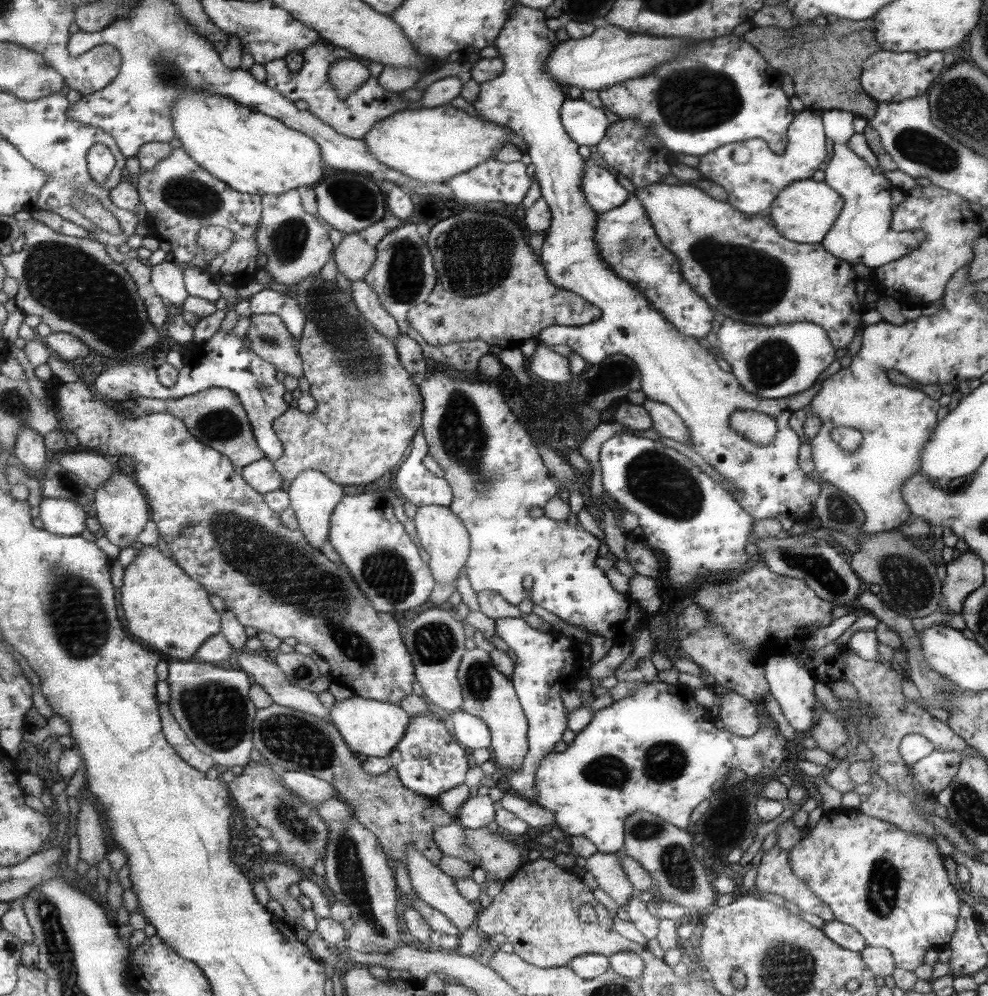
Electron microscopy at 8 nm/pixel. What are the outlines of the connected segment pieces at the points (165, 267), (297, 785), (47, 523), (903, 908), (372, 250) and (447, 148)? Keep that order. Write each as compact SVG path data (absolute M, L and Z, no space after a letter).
M165 260L159 266L153 266L153 288L157 296L163 296L167 304L181 308L183 302L191 296L187 292L185 276L179 264Z
M285 772L283 776L283 782L299 796L303 796L305 800L311 800L311 802L325 802L329 798L339 798L335 786L319 776L313 776L313 774L307 774L307 772Z
M43 498L39 504L43 530L57 536L79 536L87 528L87 512L73 500L51 500Z
M859 810L823 812L821 820L797 842L789 860L793 872L809 884L809 888L833 910L841 924L853 926L871 948L887 948L893 954L897 968L915 972L925 964L925 952L947 946L957 930L959 898L949 884L943 868L943 854L923 834L909 834L893 826L893 822L865 816Z
M347 234L343 236L343 242L337 248L335 260L339 264L339 272L349 280L349 282L359 282L367 280L369 272L377 264L379 258L379 248L369 246L361 234Z
M453 106L397 112L383 122L377 122L365 136L369 154L373 154L381 164L403 172L411 180L435 182L439 186L491 160L507 140L503 128L481 122Z

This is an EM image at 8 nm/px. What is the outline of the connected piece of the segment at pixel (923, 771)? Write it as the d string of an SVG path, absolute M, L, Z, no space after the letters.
M933 752L911 766L913 780L919 782L933 798L943 792L961 770L961 756L955 752Z

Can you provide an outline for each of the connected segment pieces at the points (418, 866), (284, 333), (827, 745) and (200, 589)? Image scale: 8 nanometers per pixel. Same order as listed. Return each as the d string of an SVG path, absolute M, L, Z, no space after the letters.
M409 844L409 848L407 848L407 868L409 868L409 872L411 872L413 886L415 886L417 894L419 894L419 898L423 898L423 900L425 900L429 906L433 906L435 910L447 914L447 918L449 918L461 932L471 930L471 928L477 924L479 912L477 912L477 908L473 906L473 902L467 900L467 898L459 892L459 888L457 888L457 884L455 884L455 878L449 876L443 868L439 868L433 860L429 860L429 858L417 848L417 844Z
M251 316L253 324L247 334L251 350L265 362L275 364L293 378L305 376L305 362L301 358L301 342L293 336L281 316Z
M823 712L819 716L819 722L817 726L813 726L807 736L811 736L815 742L817 742L817 748L821 748L823 752L831 754L839 748L839 746L847 746L849 744L849 738L847 738L847 730L841 722L839 716L833 716L829 712Z
M145 546L125 568L121 586L121 606L129 630L151 644L155 650L181 662L189 662L201 652L201 646L223 632L223 614L217 614L209 600L209 590L195 582L171 556L167 558L157 546Z

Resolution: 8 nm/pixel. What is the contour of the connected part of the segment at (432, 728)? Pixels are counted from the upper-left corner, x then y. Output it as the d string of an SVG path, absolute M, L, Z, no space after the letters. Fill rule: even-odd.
M433 710L411 720L405 740L401 740L401 744L393 750L391 756L369 758L363 766L365 766L365 772L375 778L385 776L395 766L407 788L429 798L441 798L445 792L465 782L469 772L469 758L465 750L467 748L461 742L457 742L457 738L447 730L447 724L443 722L441 714Z

